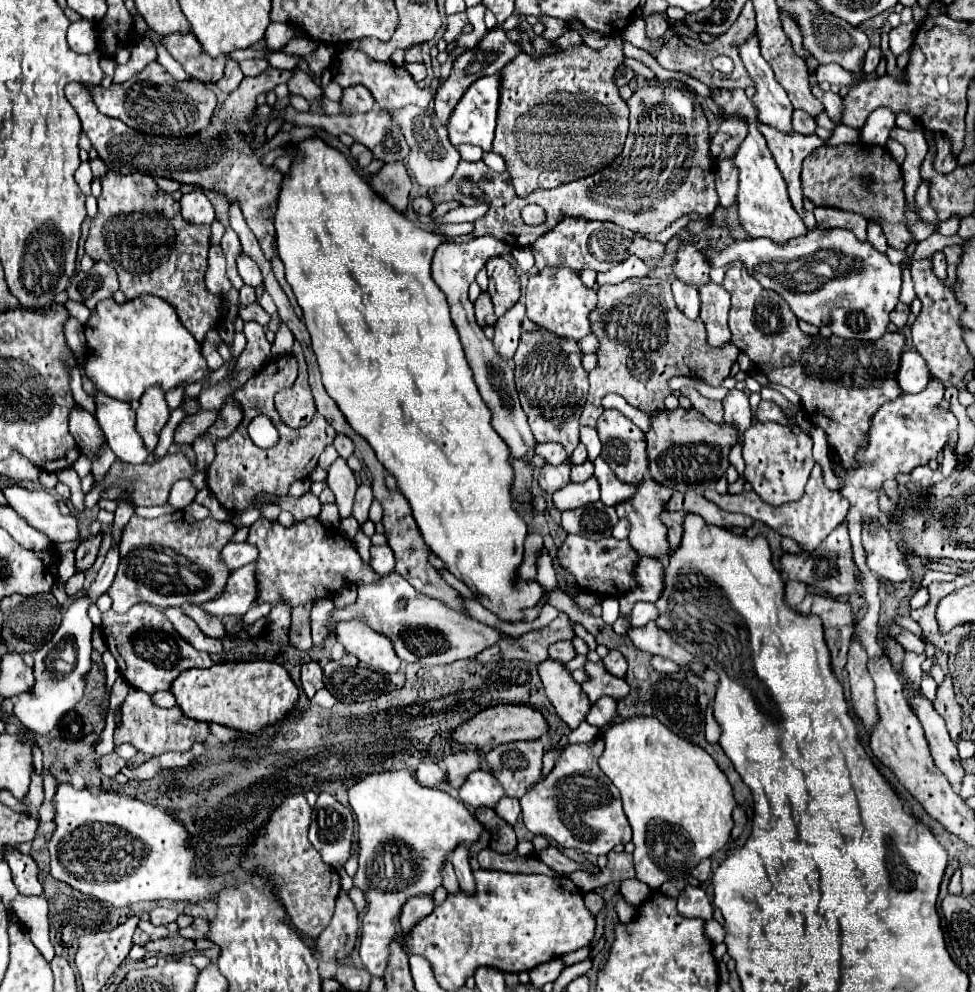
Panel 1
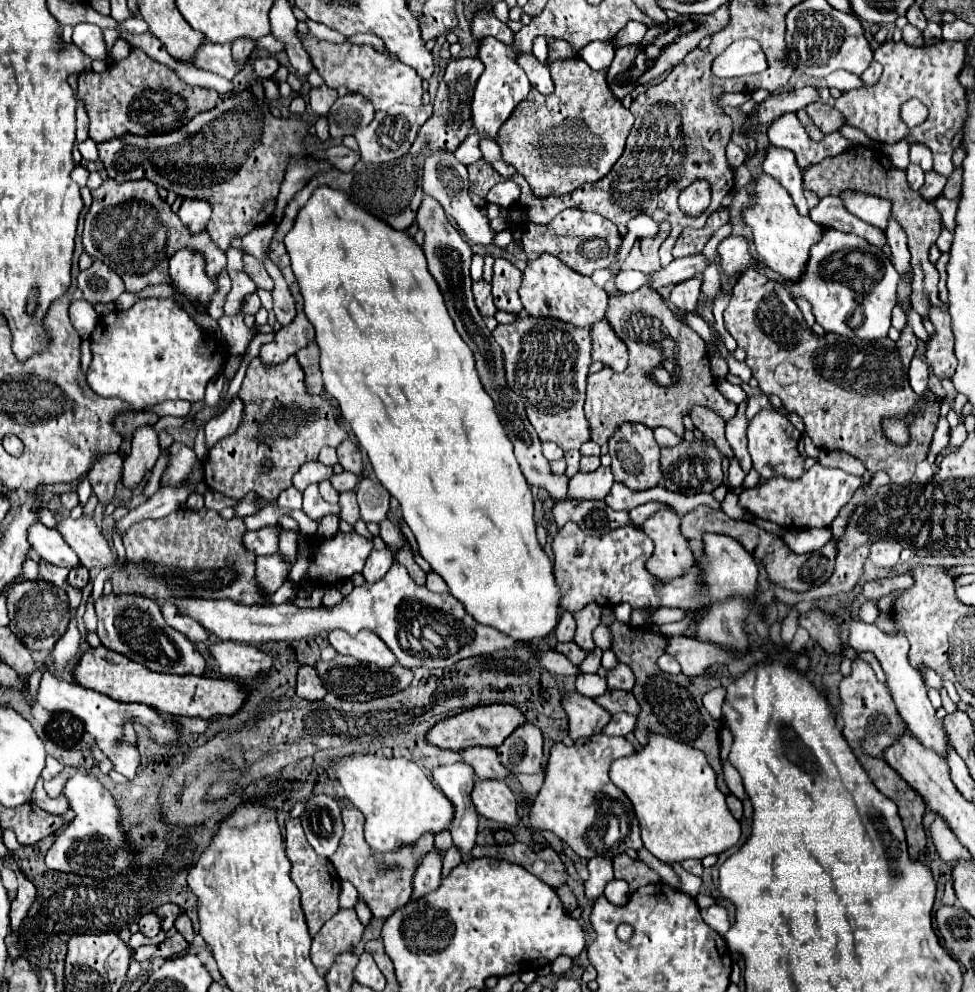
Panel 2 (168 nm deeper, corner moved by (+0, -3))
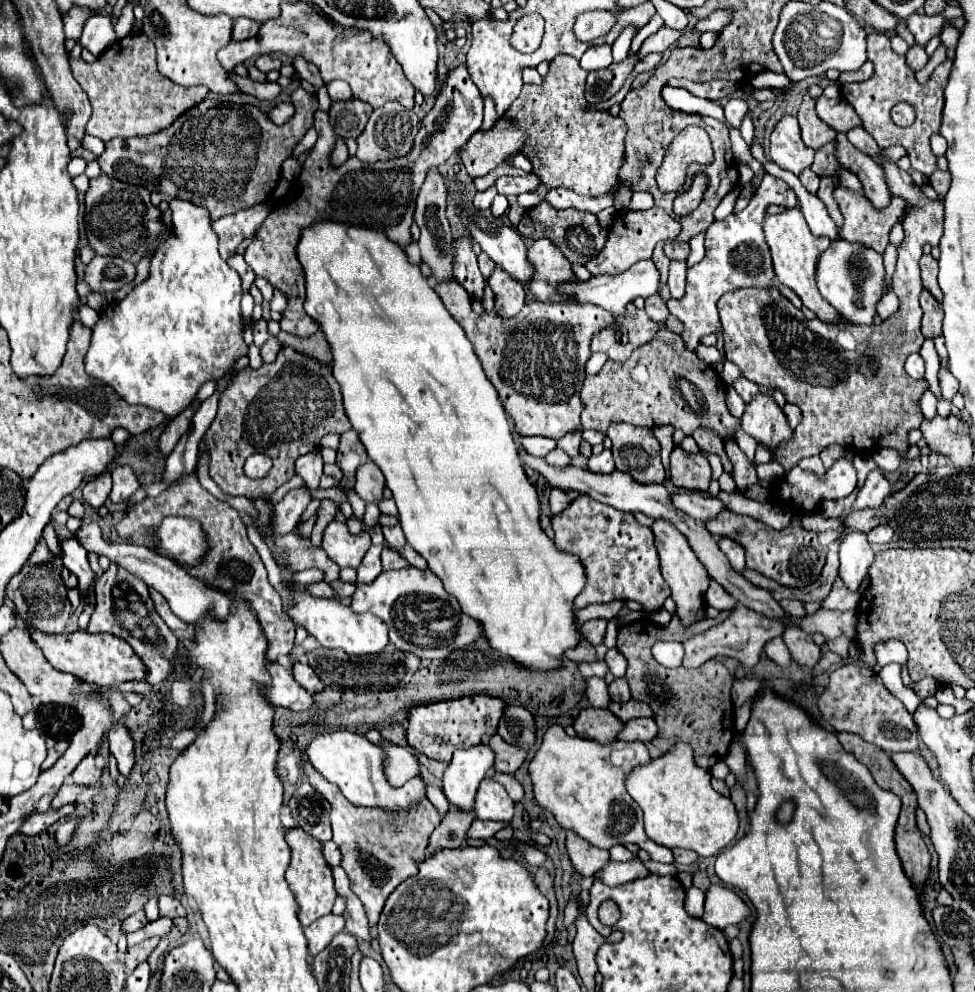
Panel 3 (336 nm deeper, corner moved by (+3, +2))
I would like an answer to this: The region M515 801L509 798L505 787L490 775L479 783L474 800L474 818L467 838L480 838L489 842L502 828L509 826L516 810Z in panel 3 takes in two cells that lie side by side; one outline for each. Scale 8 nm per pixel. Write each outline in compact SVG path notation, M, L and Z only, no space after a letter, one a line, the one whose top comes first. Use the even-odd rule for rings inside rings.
M490 775L479 783L474 800L474 815L485 821L511 821L516 810L505 787Z
M475 817L471 827L469 827L466 837L472 838L473 840L480 838L489 842L489 839L494 837L496 832L509 826L509 824L510 821L485 821Z

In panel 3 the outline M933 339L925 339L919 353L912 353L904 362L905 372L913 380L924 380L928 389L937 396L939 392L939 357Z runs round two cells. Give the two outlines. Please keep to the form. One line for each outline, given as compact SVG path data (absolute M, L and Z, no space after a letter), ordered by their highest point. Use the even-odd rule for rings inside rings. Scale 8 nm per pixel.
M925 339L918 354L921 354L926 364L926 372L923 380L927 381L928 389L937 396L937 392L939 392L938 374L941 368L939 366L940 360L935 349L933 339Z
M910 354L910 356L908 356L908 358L906 358L904 362L904 368L905 372L907 372L907 375L913 380L922 381L924 379L926 364L923 361L923 357L921 356L921 354Z

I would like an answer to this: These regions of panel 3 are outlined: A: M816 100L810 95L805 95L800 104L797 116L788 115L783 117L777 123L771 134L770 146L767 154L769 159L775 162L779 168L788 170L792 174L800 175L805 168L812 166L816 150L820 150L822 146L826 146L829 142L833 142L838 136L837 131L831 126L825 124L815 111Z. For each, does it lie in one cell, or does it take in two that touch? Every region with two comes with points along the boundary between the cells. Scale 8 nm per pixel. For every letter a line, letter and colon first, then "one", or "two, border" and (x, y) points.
A: two, border (797, 117), (802, 140), (815, 150)

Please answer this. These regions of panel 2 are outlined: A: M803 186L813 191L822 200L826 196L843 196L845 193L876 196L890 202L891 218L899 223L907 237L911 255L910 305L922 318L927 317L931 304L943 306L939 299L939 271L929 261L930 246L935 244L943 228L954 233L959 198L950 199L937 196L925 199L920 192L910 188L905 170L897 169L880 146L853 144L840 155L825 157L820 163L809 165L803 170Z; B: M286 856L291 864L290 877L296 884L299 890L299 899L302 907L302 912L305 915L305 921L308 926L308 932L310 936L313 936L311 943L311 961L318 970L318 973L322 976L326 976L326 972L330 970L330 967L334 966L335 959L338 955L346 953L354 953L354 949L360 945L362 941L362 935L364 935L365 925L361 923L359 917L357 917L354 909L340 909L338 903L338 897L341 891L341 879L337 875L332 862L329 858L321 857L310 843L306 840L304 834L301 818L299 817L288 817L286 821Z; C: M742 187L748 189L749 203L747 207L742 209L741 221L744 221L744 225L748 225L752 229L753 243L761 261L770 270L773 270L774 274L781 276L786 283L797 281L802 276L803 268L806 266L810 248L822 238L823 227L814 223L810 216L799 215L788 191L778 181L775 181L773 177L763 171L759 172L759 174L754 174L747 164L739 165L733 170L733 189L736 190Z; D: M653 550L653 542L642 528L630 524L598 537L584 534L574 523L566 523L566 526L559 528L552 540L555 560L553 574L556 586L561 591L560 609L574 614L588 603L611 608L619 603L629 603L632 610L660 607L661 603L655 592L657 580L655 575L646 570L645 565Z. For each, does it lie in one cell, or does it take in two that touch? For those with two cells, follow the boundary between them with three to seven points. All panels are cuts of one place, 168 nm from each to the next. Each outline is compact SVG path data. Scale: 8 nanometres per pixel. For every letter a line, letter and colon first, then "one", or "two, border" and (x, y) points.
A: two, border (936, 198), (934, 204), (939, 212), (943, 227)
B: two, border (339, 908), (326, 922), (313, 936)
C: one
D: one

